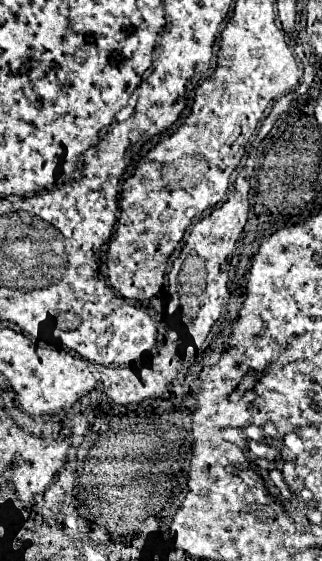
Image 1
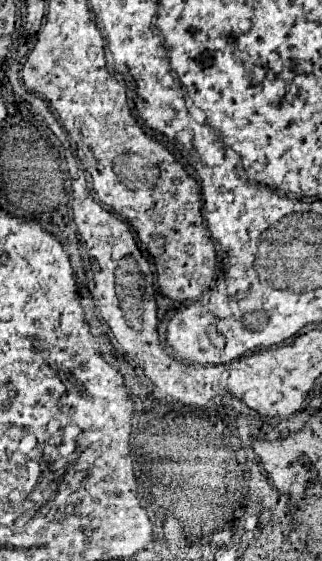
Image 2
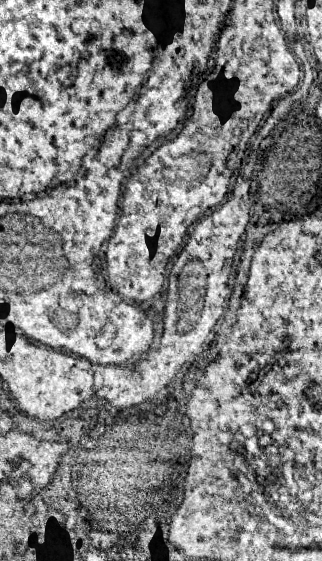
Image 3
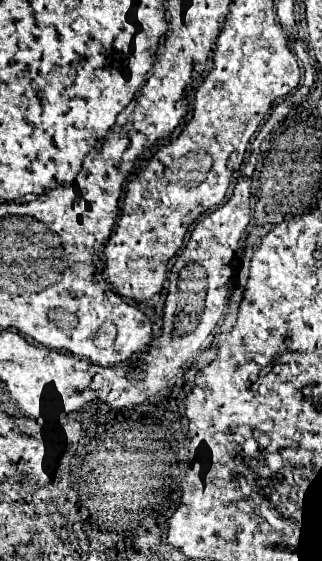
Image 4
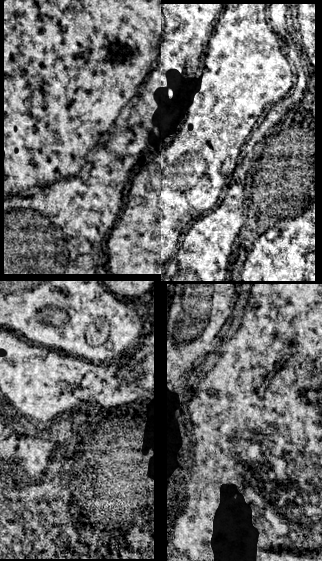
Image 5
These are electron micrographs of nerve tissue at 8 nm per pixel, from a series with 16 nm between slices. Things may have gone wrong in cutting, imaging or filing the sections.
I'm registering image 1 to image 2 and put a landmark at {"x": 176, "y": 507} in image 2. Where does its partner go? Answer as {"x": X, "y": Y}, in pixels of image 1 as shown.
{"x": 145, "y": 507}

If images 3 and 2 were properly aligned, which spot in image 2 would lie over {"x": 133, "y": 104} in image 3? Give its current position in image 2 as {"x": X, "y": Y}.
{"x": 188, "y": 104}

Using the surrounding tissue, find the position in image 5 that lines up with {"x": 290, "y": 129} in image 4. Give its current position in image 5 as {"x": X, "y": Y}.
{"x": 283, "y": 132}

